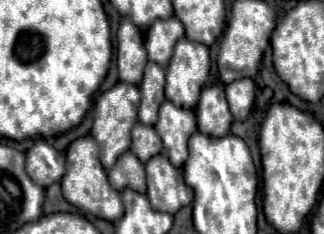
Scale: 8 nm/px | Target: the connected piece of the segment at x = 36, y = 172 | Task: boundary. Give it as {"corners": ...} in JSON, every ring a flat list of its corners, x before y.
{"corners":[[37,141,27,151,27,175,41,187,49,187,61,181,65,173,65,153,59,153,53,145]]}

